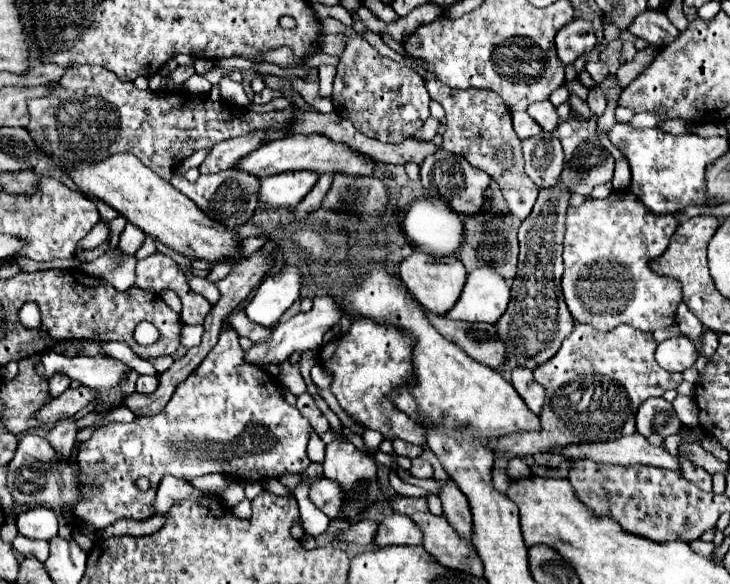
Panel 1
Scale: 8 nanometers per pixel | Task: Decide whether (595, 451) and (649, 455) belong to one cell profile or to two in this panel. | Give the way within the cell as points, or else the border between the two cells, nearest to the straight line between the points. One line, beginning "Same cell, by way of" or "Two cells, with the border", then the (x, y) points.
Same cell, by way of (622, 451)

